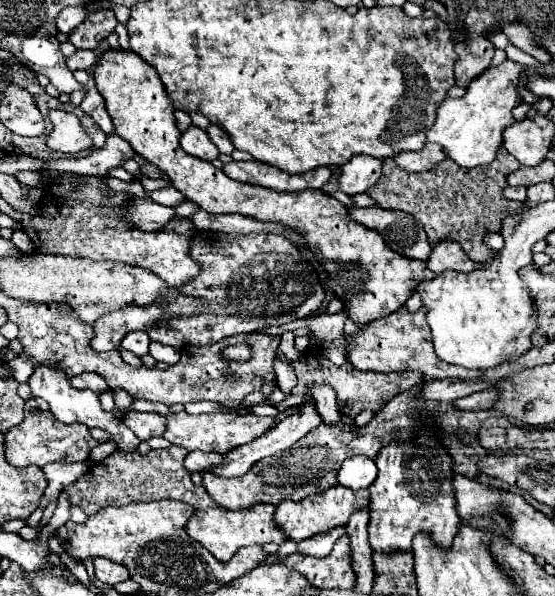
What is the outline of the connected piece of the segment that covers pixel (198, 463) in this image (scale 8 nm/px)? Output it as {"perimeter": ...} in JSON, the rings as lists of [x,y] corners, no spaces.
{"perimeter":[[[195,451],[195,453],[189,453],[185,457],[185,469],[189,473],[195,473],[195,471],[203,471],[205,467],[209,465],[219,465],[223,463],[223,455],[217,455],[217,453],[203,453],[203,451]]]}

